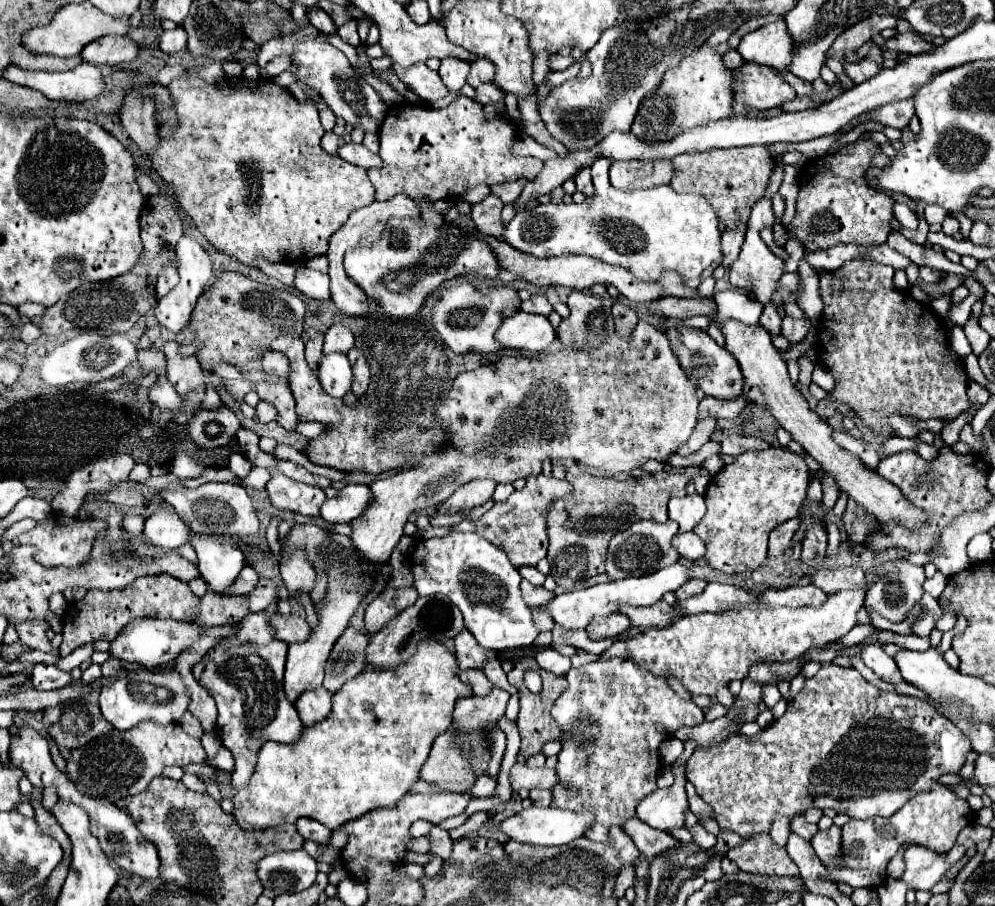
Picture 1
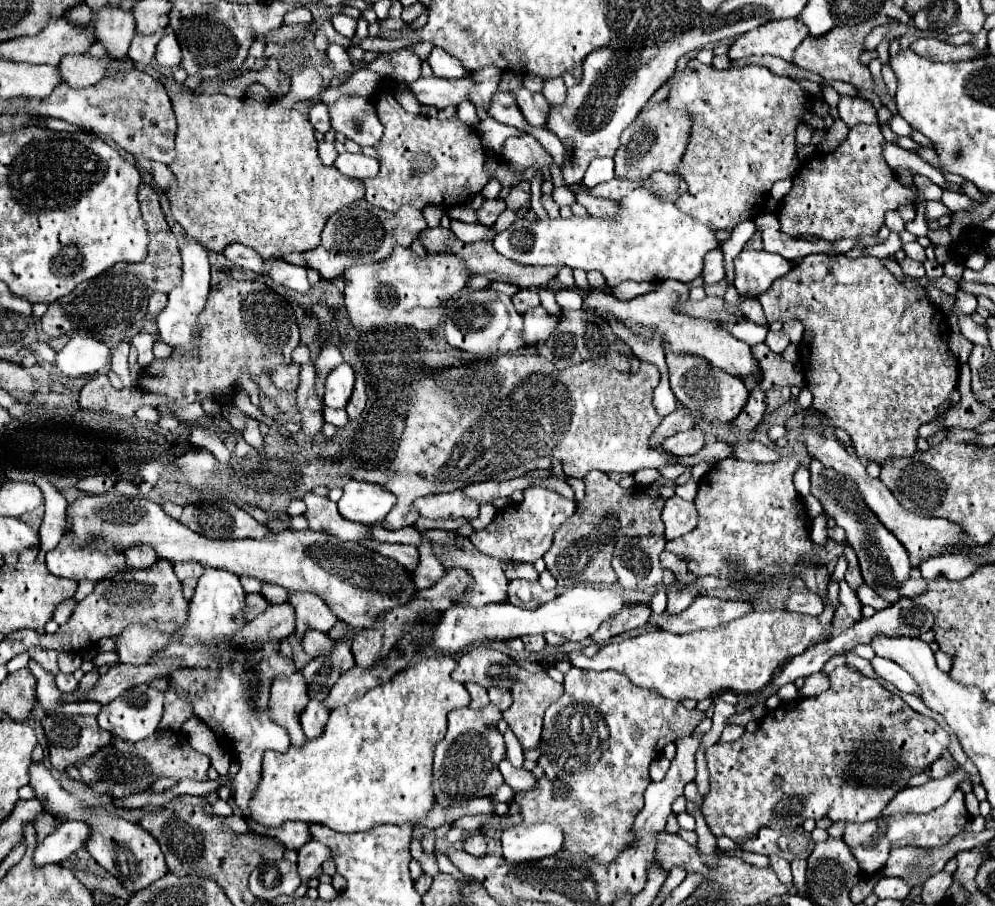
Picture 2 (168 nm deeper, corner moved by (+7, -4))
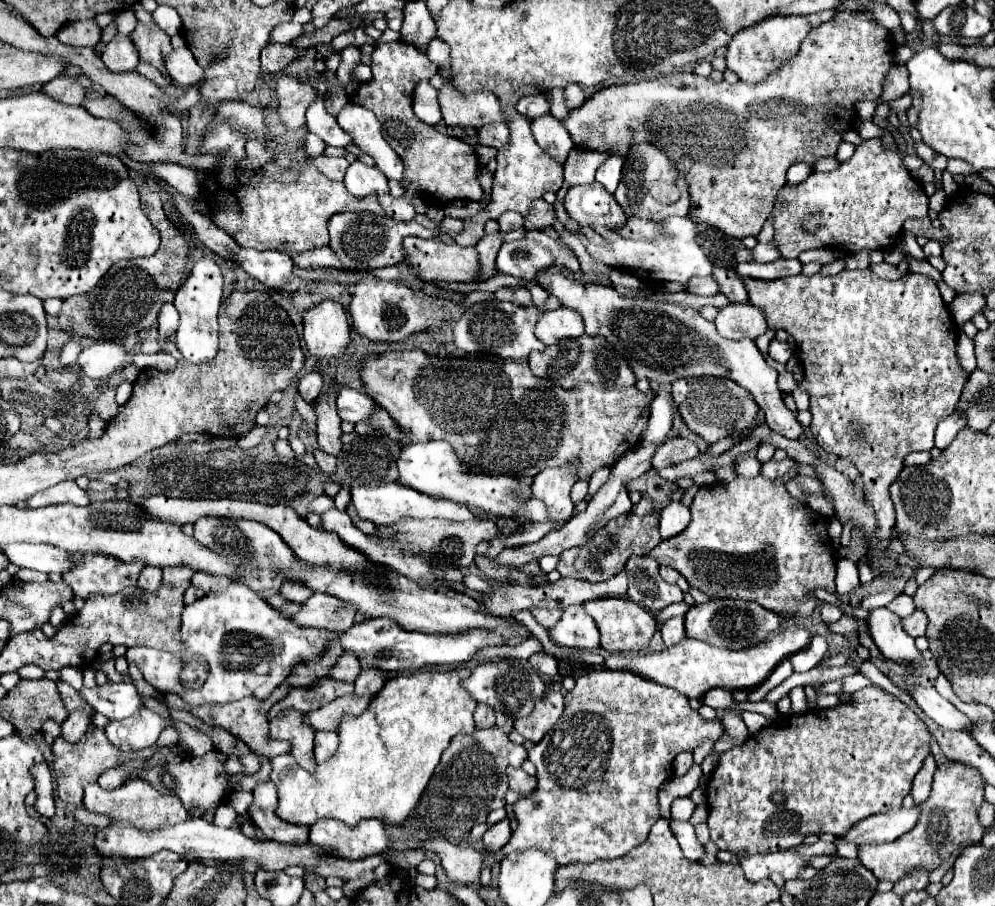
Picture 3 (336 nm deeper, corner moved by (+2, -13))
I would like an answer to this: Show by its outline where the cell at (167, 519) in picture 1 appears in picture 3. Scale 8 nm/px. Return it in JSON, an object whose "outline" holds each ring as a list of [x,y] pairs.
{"outline":[[[146,566],[138,576],[138,586],[148,592],[156,592],[162,584],[162,570],[154,566]]]}

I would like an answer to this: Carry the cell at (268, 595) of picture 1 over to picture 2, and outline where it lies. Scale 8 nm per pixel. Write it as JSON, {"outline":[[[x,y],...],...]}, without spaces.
{"outline":[[[263,583],[261,593],[265,593],[265,599],[269,599],[271,605],[275,603],[285,603],[289,599],[289,591],[285,591],[283,587],[277,587],[273,583]]]}

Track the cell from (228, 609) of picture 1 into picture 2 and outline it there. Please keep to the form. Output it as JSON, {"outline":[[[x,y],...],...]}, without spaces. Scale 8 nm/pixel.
{"outline":[[[251,593],[247,595],[247,607],[245,607],[245,617],[251,621],[255,619],[259,613],[263,613],[269,607],[267,599],[261,593]]]}

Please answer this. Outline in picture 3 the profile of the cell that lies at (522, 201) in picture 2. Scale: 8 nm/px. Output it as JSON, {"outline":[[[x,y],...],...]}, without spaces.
{"outline":[[[538,198],[530,206],[530,212],[524,216],[524,228],[526,230],[542,230],[546,226],[552,226],[554,218],[556,218],[554,208],[548,202],[544,202],[542,198]]]}

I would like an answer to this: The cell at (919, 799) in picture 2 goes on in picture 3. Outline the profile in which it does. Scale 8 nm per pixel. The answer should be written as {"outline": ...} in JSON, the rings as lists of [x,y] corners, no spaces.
{"outline":[[[914,804],[912,808],[894,808],[890,812],[870,816],[866,820],[860,820],[844,838],[854,844],[882,844],[892,842],[906,834],[908,830],[918,824],[918,812],[920,806]]]}

